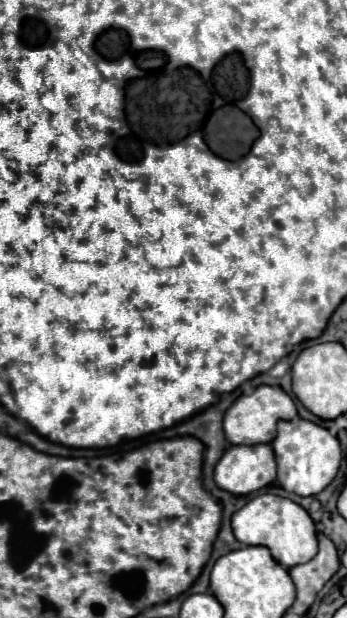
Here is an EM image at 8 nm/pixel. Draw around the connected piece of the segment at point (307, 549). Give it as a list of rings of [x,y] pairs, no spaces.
[[[260,494],[252,498],[244,508],[240,508],[232,516],[232,530],[238,542],[252,544],[252,546],[266,546],[272,552],[272,558],[280,562],[284,568],[292,568],[296,564],[304,564],[318,552],[316,542],[316,528],[308,512],[298,506],[296,502],[274,496],[274,494]]]

